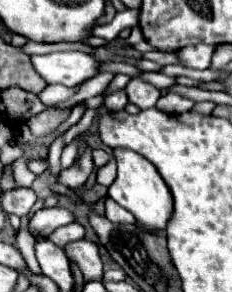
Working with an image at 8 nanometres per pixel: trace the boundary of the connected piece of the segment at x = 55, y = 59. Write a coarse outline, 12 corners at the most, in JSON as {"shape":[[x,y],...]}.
{"shape":[[85,52],[31,56],[47,84],[75,86],[97,72]]}

